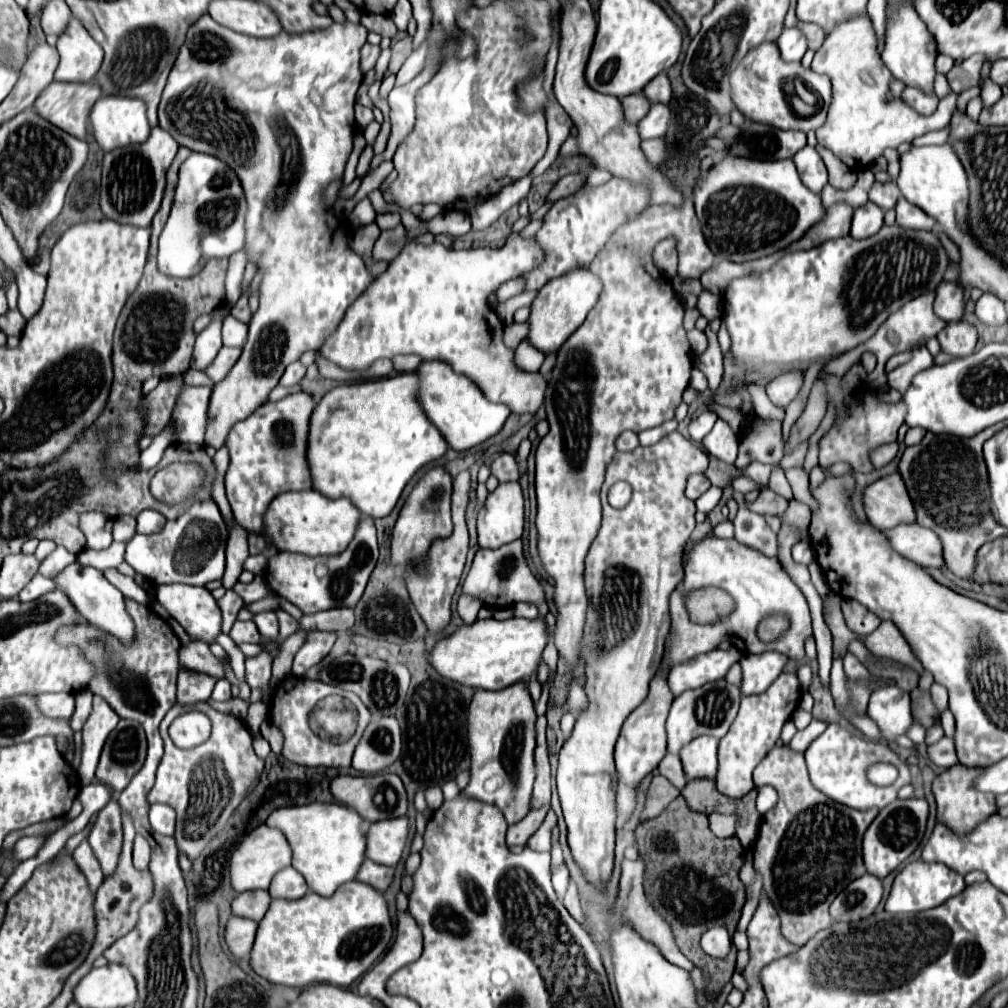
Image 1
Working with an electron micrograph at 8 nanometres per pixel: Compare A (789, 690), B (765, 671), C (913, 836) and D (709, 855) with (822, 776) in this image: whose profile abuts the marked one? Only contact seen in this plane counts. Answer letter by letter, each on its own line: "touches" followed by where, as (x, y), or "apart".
A: apart
B: apart
C: touches (889, 804)
D: apart

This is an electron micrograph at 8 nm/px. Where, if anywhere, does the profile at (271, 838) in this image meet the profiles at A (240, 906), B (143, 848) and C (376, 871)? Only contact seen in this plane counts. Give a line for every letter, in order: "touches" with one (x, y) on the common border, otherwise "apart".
A: touches (251, 890)
B: apart
C: apart

